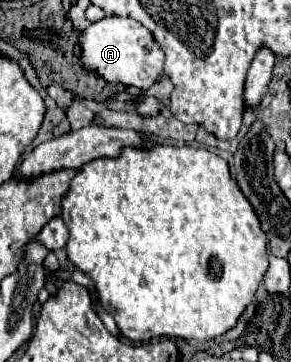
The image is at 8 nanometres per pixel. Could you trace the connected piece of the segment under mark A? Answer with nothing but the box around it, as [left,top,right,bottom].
[79,16,163,90]

